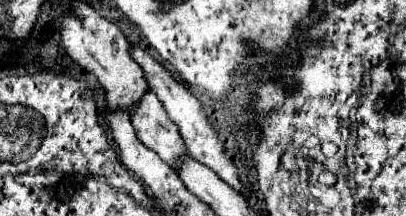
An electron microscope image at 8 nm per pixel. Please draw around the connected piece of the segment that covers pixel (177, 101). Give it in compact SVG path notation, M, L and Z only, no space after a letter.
M133 47L131 51L133 51L135 61L139 61L139 65L143 65L143 71L145 71L147 83L151 85L151 91L159 97L159 101L163 101L163 107L165 107L167 115L169 115L171 121L179 127L181 137L183 137L185 147L187 147L187 153L189 153L195 161L199 161L199 163L211 167L211 169L213 169L227 185L231 185L237 193L243 193L243 183L241 183L241 179L239 179L239 171L237 171L233 159L227 155L225 145L219 141L219 135L217 135L215 127L209 123L201 101L199 101L183 83L179 83L161 63L157 63L147 51L143 51L141 47Z

